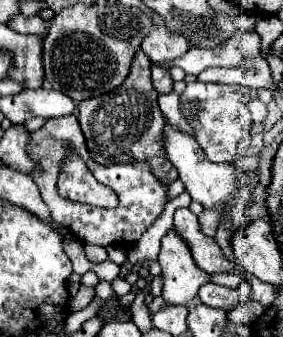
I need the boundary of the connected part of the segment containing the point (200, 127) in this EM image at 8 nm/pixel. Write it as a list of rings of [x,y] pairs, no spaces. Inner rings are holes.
[[[192,82],[186,86],[186,90],[180,94],[180,112],[188,120],[186,110],[194,112],[196,120],[188,120],[194,138],[198,140],[200,148],[204,150],[206,158],[210,162],[218,164],[230,164],[238,156],[244,154],[244,150],[250,148],[250,124],[252,118],[248,114],[248,108],[240,102],[240,86],[230,84],[204,84],[204,82]]]

